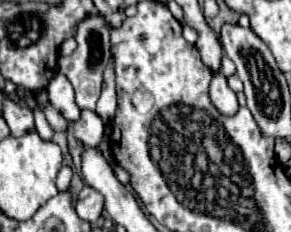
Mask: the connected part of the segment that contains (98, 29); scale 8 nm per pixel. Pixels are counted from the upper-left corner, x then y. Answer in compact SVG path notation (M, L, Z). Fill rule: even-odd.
M88 17L78 25L76 51L70 57L58 59L58 71L68 77L76 91L76 103L80 109L94 109L102 91L102 73L110 61L110 31L104 27L104 17Z

